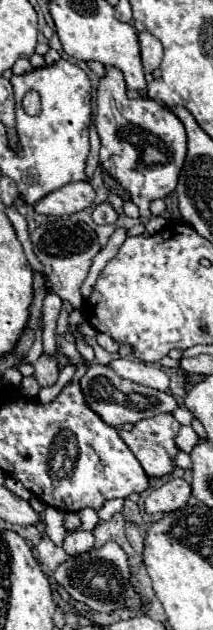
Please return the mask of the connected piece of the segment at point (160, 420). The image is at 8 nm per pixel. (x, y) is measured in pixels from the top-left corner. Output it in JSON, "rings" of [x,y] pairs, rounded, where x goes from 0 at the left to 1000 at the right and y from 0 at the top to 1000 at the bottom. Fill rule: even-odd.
{"rings":[[[770,654],[685,667],[657,667],[629,683],[563,683],[563,695],[648,727],[695,756],[761,759],[817,746],[817,724],[836,721],[826,689],[845,673],[808,657]]]}

